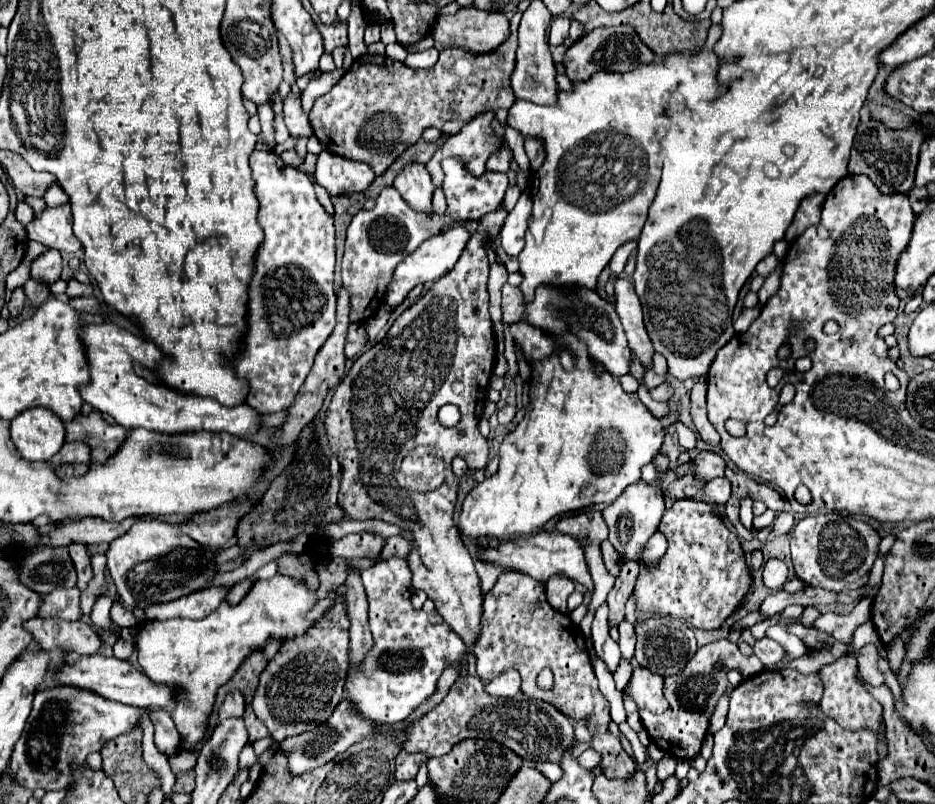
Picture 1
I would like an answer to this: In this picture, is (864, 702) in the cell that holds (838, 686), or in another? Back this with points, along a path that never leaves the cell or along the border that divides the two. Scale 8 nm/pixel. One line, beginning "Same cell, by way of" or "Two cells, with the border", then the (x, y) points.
Same cell, by way of (853, 685)

